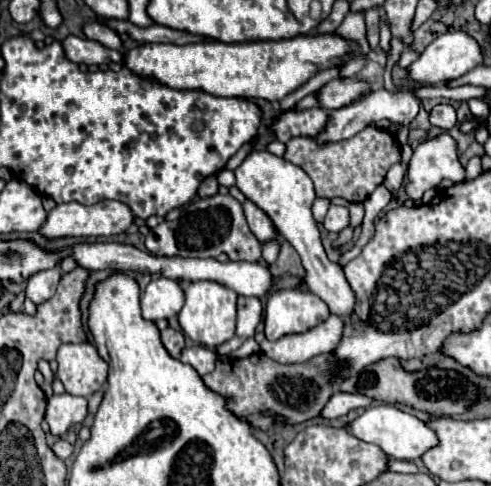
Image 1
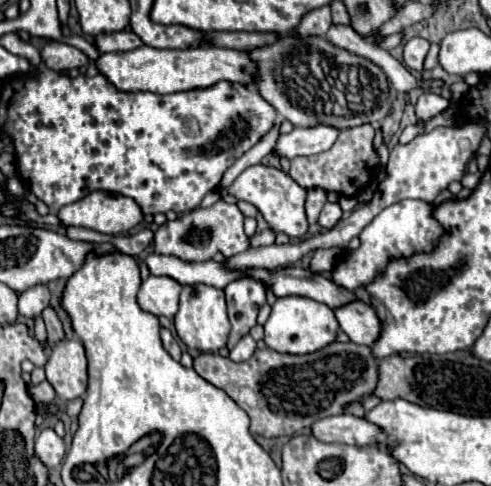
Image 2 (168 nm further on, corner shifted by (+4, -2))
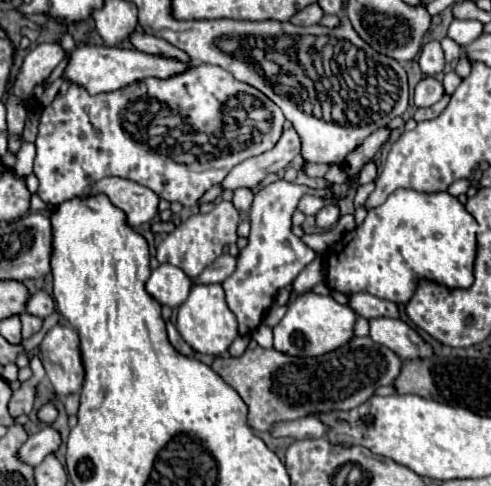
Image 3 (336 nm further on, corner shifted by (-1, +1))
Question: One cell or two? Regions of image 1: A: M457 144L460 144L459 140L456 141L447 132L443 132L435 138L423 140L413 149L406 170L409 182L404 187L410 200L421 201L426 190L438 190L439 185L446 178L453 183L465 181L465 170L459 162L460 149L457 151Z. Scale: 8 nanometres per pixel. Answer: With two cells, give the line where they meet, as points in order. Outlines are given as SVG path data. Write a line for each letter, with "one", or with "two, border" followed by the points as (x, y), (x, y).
A: one

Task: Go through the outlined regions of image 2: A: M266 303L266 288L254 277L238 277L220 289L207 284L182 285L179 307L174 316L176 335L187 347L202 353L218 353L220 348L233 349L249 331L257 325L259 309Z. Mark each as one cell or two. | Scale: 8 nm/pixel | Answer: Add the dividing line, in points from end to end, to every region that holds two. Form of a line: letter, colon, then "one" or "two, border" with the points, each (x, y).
A: two, border (224, 289), (225, 305), (229, 320), (226, 345)

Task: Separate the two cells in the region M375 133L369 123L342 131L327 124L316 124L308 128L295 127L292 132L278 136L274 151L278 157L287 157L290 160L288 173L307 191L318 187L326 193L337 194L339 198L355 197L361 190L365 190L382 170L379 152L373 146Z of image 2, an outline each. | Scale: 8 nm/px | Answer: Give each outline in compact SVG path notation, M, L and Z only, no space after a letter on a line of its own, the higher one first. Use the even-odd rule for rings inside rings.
M369 123L344 129L329 150L314 156L292 158L288 173L307 191L318 187L326 193L337 194L339 198L355 197L361 190L365 190L382 170L379 152L373 146L375 133L372 124Z
M316 124L308 128L295 127L292 132L278 136L274 151L278 157L287 157L288 160L297 156L314 156L332 148L340 132L340 128L327 124Z

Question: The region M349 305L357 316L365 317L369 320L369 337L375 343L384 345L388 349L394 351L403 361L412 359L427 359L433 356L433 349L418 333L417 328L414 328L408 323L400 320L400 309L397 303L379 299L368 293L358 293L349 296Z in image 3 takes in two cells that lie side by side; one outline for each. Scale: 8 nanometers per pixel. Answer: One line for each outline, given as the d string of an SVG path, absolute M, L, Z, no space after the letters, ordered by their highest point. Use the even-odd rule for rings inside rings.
M358 293L349 296L349 305L357 316L365 317L366 320L375 319L377 317L389 317L398 319L400 317L400 309L397 303L379 299L368 293Z
M377 317L369 319L369 337L375 343L394 351L403 361L427 359L433 356L433 349L408 323L400 318Z

